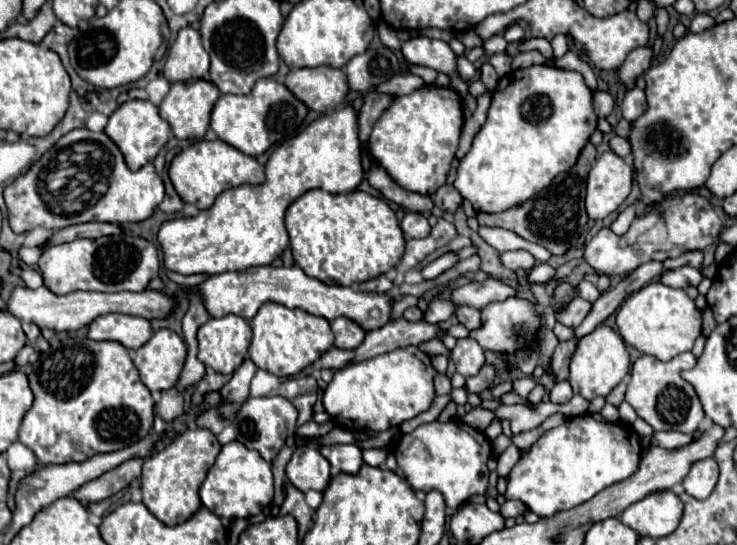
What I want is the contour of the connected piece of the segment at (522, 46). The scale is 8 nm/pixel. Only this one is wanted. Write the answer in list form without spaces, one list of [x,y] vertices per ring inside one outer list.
[[[544,38],[523,39],[519,44],[519,50],[521,52],[538,50],[547,58],[553,57],[553,49],[551,43]]]

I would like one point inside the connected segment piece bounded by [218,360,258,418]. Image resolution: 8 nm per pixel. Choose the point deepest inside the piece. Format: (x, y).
(235, 392)

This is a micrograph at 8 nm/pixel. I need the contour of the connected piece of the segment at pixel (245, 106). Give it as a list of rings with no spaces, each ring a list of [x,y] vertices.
[[[260,78],[250,90],[250,94],[220,96],[212,108],[210,128],[226,144],[238,148],[248,156],[258,156],[270,146],[296,136],[306,114],[308,108],[300,100],[296,100],[284,84],[276,82],[274,78]]]

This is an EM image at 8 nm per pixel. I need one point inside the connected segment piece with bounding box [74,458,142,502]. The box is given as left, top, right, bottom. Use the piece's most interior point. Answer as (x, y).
(110, 482)

